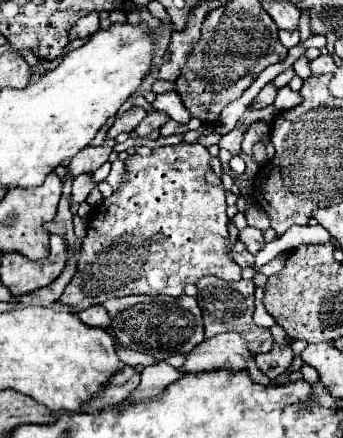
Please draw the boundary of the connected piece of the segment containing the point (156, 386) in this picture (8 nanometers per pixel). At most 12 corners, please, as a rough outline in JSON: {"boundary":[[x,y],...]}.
{"boundary":[[167,362],[145,366],[125,404],[155,398],[185,372]]}

